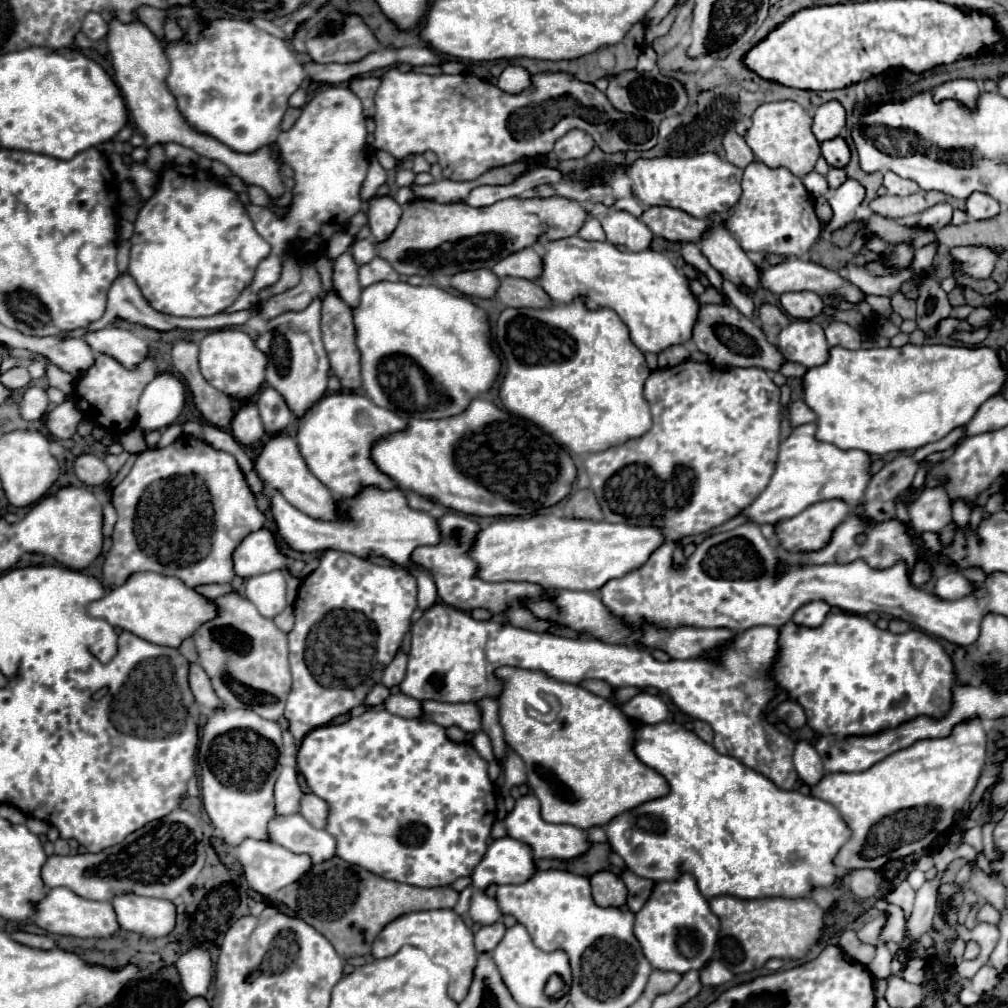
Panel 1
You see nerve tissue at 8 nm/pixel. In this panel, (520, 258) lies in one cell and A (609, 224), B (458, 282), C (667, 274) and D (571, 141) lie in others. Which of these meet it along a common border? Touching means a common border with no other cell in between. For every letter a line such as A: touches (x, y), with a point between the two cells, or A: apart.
A: apart
B: touches (494, 274)
C: touches (541, 265)
D: apart

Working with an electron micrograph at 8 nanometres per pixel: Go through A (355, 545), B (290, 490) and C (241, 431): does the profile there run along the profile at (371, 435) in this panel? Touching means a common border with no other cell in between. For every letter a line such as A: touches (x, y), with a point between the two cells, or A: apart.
A: touches (365, 485)
B: touches (309, 469)
C: apart

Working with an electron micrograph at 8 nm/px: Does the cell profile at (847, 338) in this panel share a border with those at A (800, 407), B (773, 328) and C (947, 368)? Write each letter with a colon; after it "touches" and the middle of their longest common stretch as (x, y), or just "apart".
A: apart
B: apart
C: touches (845, 347)

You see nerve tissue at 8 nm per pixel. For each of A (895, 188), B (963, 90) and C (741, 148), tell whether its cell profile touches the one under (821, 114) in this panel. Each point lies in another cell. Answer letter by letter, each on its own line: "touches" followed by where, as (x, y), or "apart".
A: apart
B: apart
C: apart

